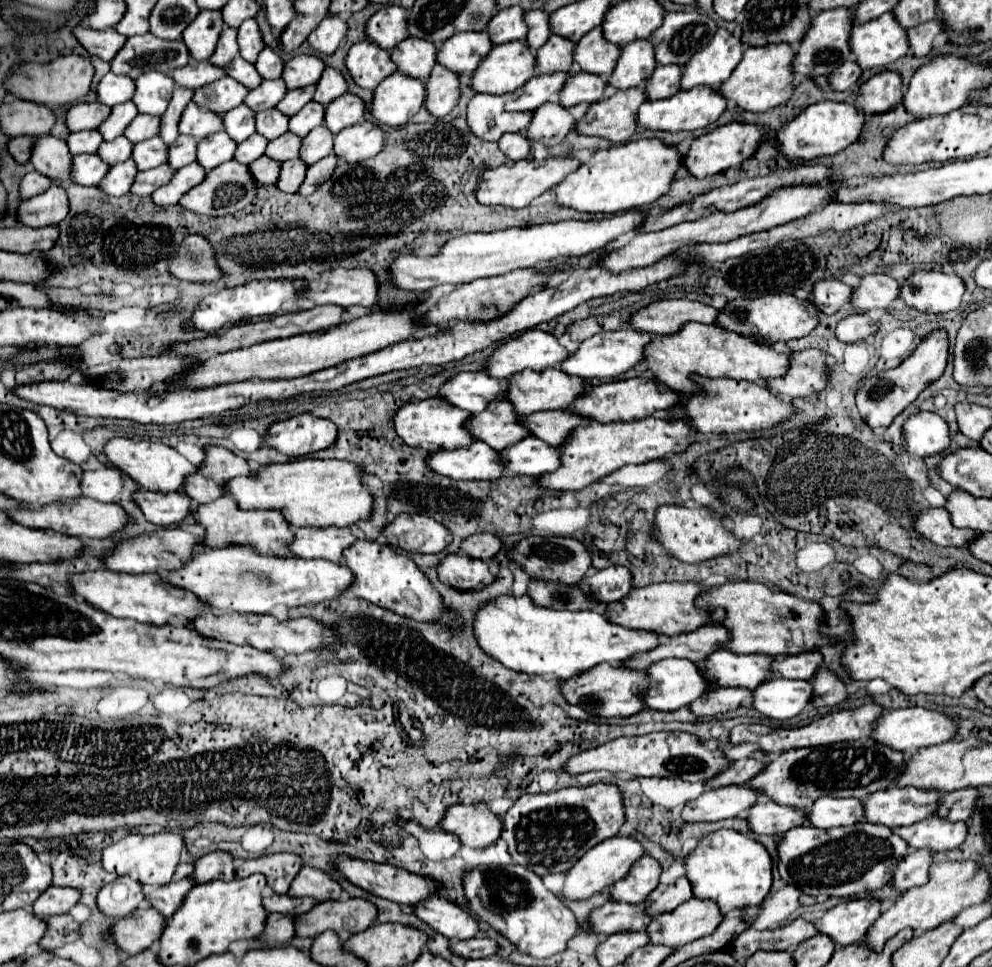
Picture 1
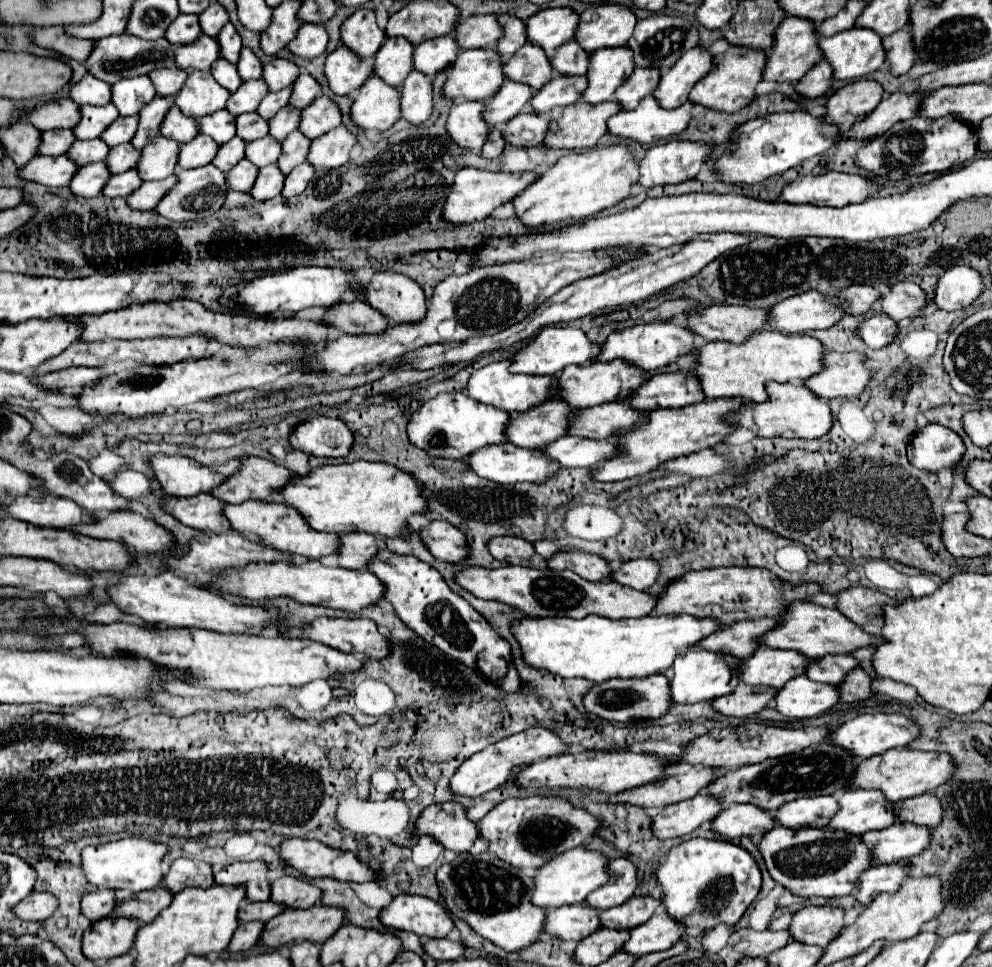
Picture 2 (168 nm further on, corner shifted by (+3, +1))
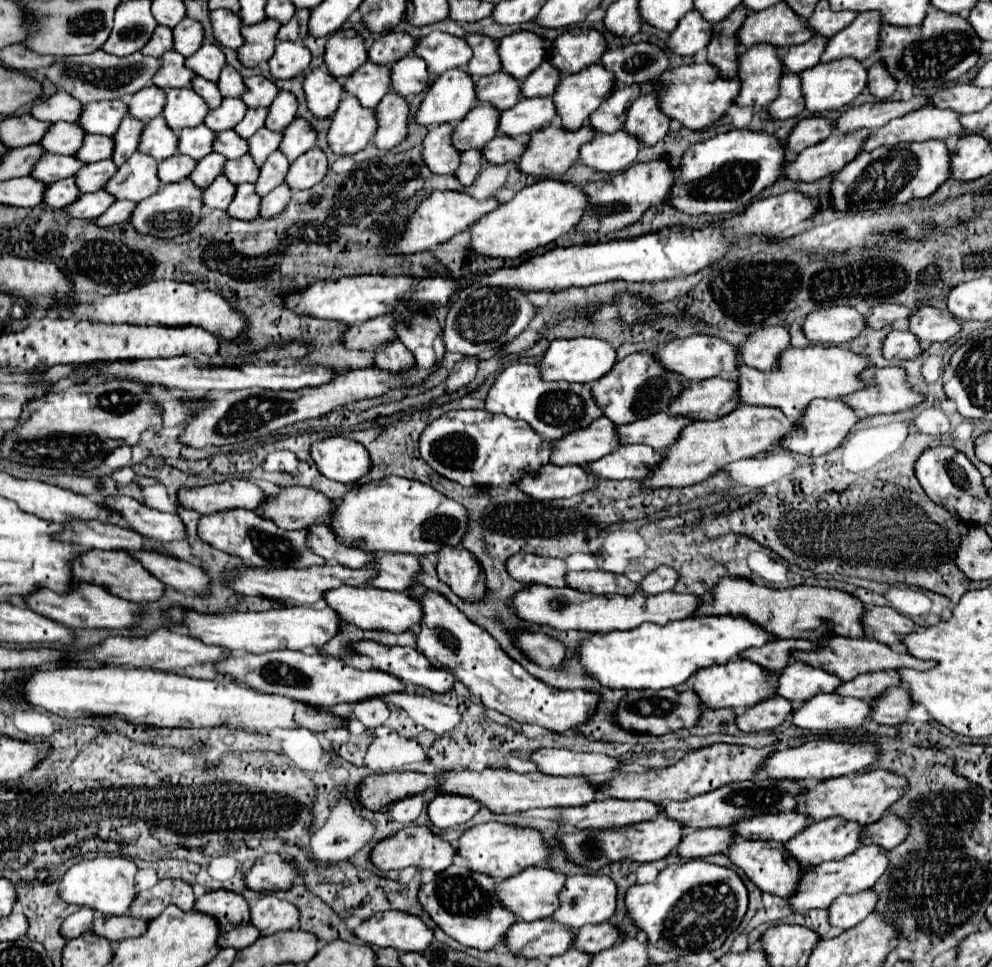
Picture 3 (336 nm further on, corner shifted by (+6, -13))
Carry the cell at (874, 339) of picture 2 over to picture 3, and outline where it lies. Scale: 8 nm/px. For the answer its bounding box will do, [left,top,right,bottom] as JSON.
[882,330,922,360]

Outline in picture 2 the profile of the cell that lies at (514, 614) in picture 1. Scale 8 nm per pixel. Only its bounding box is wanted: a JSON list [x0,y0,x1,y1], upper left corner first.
[513,614,721,682]

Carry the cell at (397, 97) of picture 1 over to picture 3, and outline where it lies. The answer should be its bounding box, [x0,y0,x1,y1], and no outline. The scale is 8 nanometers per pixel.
[328,94,378,154]

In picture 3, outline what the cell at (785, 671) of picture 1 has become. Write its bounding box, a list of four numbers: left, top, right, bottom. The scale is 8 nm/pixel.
[836,672,900,700]

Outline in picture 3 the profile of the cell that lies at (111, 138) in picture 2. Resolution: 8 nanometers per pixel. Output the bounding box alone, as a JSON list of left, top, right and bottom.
[76,134,114,164]

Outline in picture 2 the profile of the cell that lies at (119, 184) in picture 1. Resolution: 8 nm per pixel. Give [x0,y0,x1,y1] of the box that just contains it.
[69,162,111,198]

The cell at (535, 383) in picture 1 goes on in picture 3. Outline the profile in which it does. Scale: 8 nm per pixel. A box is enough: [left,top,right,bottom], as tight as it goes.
[592,354,690,424]

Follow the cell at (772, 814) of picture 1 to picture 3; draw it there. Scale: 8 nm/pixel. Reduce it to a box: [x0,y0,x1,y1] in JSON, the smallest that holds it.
[680,828,736,858]

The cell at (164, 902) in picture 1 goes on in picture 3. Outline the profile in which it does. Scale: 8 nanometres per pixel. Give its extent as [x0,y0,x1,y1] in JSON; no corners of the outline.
[92,916,148,942]

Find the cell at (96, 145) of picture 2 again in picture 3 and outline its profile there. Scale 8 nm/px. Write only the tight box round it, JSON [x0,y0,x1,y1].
[34,154,86,184]

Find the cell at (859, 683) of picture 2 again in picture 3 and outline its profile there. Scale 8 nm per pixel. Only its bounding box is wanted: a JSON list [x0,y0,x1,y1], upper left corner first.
[870,686,912,724]

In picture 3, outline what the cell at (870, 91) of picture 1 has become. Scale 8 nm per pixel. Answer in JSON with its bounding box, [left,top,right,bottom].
[786,116,836,160]

